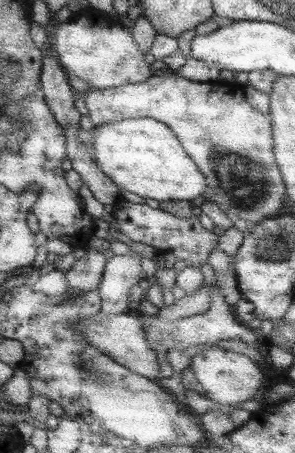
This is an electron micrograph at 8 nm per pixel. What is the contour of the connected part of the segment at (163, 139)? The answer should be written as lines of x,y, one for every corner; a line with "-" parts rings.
142,117
114,121
112,124
91,127
90,130
98,167
119,189
159,202
201,201
207,187
206,178
164,123

